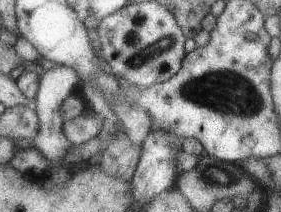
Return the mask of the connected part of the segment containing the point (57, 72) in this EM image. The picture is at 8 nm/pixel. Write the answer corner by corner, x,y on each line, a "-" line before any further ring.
56,66
52,69
47,69
44,73
38,75
38,91
33,97
34,99
34,113
38,117
38,133
32,140
31,145
36,148
36,151
42,156
46,157
46,161
51,163
53,159
60,159
63,162
66,149
68,149
69,141
62,133
63,119
61,118
59,107
63,99
66,99
72,93
72,89
78,83
78,73
71,67

